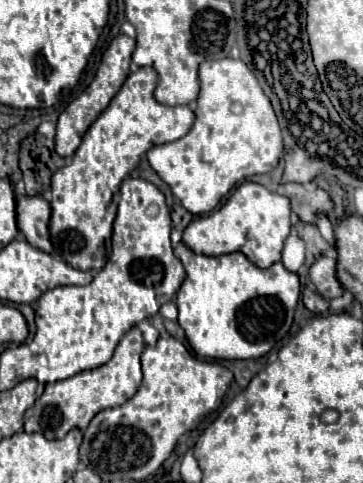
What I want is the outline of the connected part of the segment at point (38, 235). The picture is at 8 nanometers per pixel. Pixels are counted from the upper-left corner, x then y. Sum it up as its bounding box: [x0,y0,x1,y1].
[17,196,55,254]

